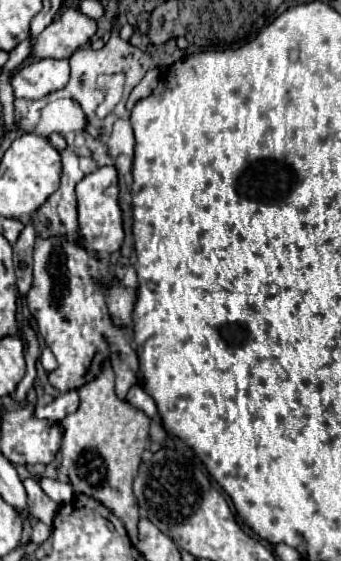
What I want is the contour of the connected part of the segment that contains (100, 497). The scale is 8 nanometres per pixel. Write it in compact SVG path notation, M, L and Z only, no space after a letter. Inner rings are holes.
M106 367L106 371L102 371L102 375L94 379L94 383L86 383L86 387L80 387L78 393L78 411L66 415L64 421L60 421L64 429L60 451L62 465L68 471L74 493L88 495L108 507L124 523L132 545L136 545L140 515L132 483L146 449L150 417L114 395L114 373L110 371L110 367Z

